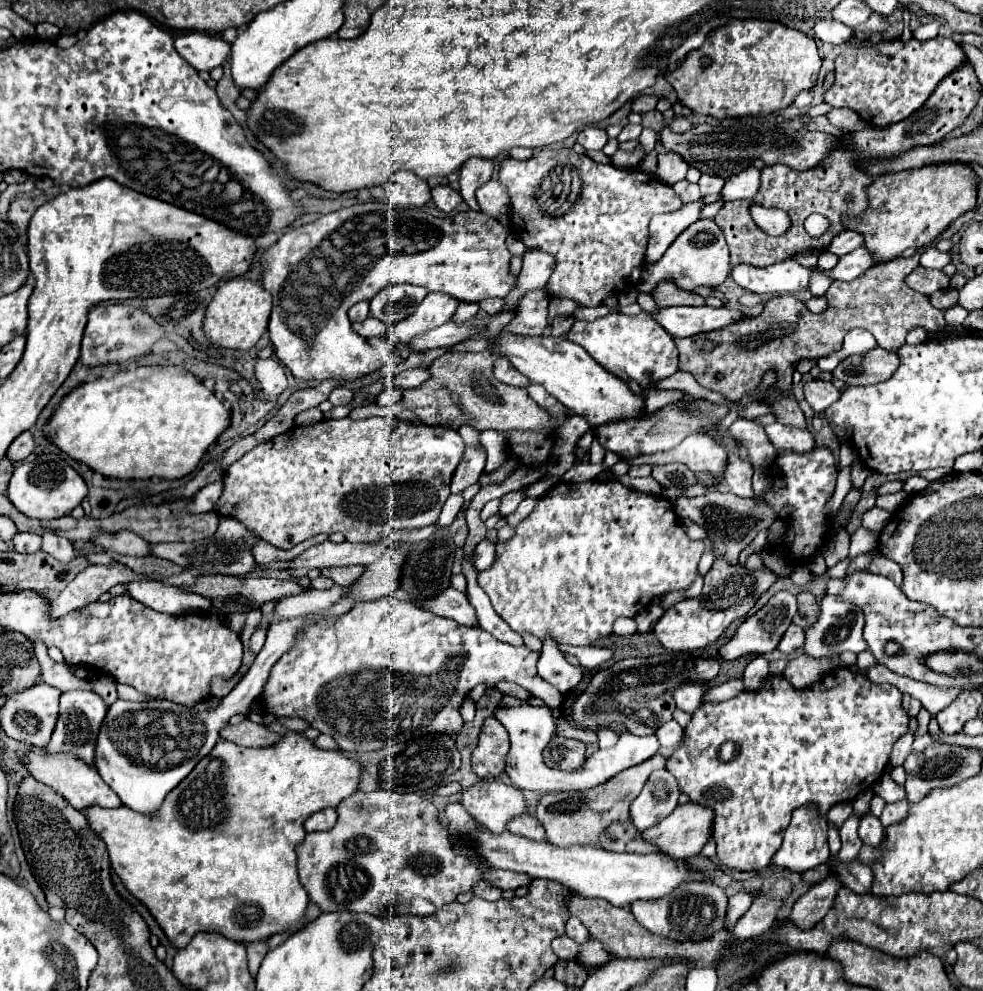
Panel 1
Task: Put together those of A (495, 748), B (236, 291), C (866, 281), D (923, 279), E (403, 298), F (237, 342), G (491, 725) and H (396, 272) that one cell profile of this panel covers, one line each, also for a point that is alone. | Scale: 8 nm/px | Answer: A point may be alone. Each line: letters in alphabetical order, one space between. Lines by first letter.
A G
B F
C
D
E
H

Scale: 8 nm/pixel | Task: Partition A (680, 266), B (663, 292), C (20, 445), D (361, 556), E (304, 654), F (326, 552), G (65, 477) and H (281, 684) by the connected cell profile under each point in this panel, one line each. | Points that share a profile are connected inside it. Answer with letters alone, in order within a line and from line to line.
A
B
C
D F
E H
G

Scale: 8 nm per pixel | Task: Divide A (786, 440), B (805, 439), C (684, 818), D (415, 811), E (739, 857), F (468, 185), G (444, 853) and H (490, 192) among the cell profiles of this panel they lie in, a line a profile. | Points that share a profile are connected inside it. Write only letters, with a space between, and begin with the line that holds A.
A B
C
D G
E
F
H

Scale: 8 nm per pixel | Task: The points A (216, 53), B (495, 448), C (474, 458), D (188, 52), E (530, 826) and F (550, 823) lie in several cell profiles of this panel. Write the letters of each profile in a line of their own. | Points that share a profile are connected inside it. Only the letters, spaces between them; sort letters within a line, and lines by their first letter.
A D
B
C
E
F

